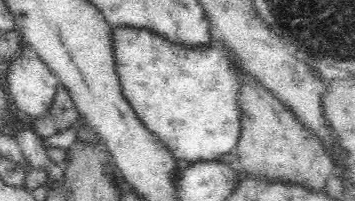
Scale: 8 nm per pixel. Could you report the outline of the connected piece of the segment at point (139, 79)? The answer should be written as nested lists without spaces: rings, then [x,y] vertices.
[[[116,27],[112,31],[113,53],[122,94],[151,133],[169,148],[177,160],[211,161],[235,151],[241,131],[241,108],[238,102],[243,71],[223,51],[212,45],[185,47],[165,39],[154,30]]]

